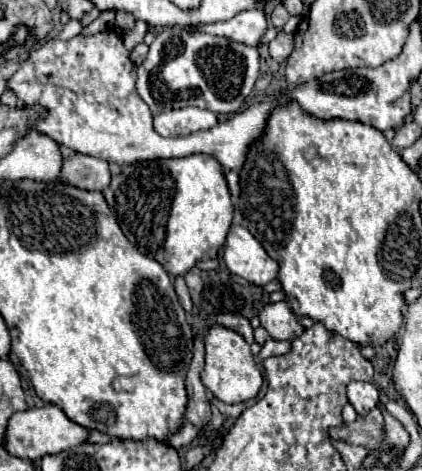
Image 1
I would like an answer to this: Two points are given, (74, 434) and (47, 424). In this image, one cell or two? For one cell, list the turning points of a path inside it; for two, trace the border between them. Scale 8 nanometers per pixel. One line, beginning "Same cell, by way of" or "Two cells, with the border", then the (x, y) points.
Same cell, by way of (60, 429)

